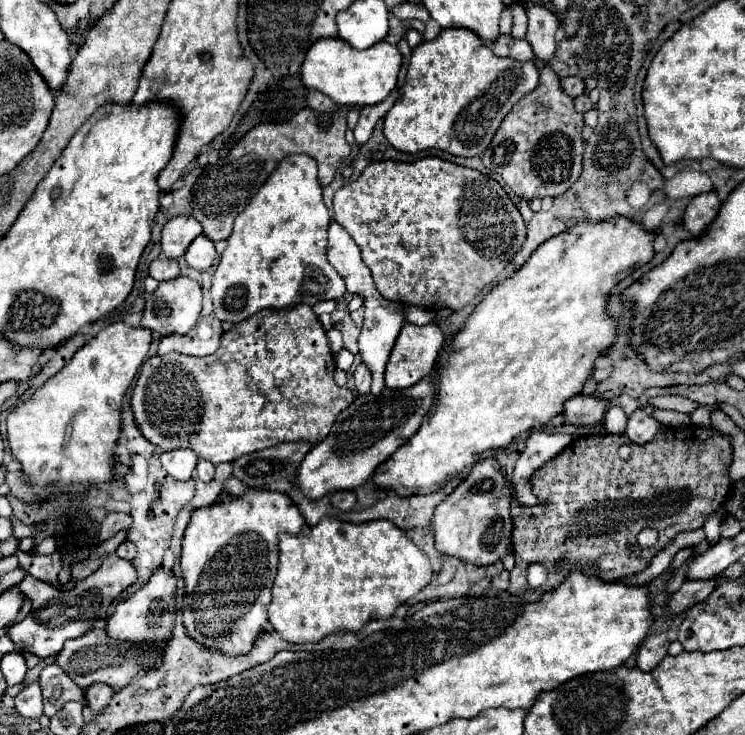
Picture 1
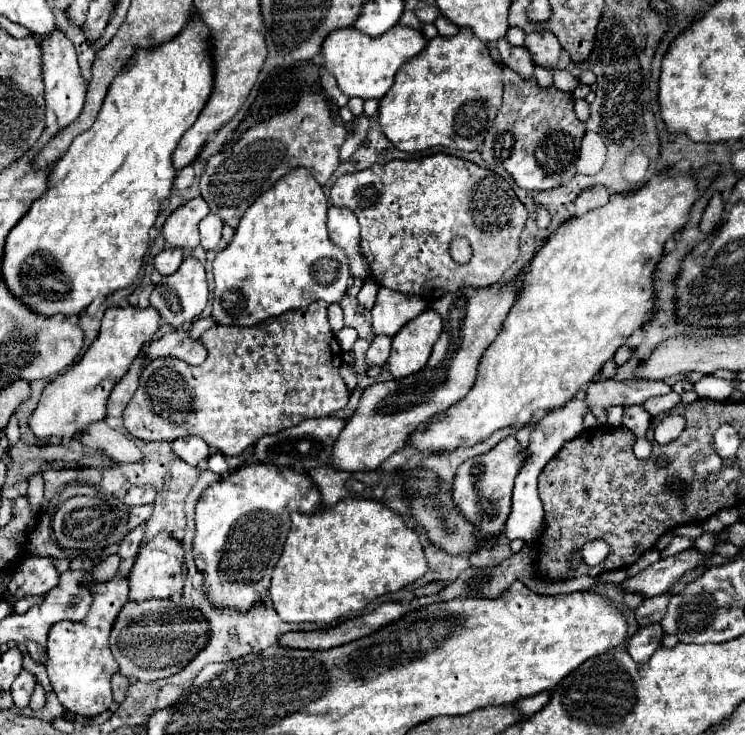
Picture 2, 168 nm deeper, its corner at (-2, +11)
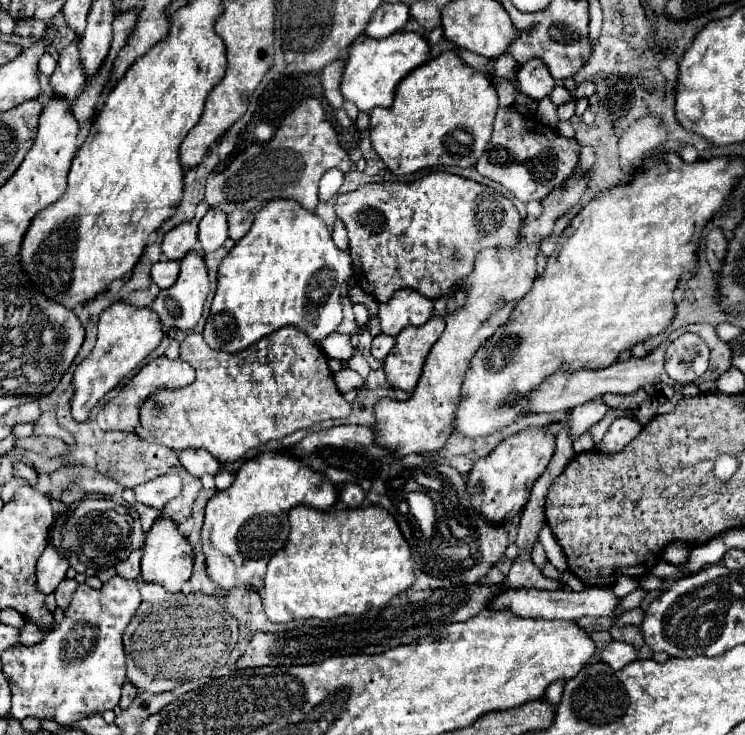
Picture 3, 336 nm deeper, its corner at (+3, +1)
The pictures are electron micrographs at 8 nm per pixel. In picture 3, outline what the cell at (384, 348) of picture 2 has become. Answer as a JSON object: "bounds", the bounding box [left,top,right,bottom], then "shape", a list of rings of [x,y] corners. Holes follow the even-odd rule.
{"bounds":[372,335,394,361],"shape":[[[376,335],[374,341],[372,341],[372,357],[376,357],[378,361],[384,361],[386,355],[390,353],[390,349],[394,347],[394,337],[388,337],[388,335]]]}

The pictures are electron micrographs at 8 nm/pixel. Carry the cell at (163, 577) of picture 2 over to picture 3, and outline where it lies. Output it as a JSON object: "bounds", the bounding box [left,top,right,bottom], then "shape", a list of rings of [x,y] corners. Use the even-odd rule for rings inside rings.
{"bounds":[140,519,194,593],"shape":[[[158,519],[152,529],[146,533],[146,543],[142,547],[142,563],[140,563],[140,579],[144,583],[156,583],[162,585],[166,591],[178,593],[182,591],[182,585],[190,579],[192,575],[192,565],[194,565],[194,553],[192,545],[188,543],[186,537],[182,537],[176,529],[176,525],[168,519]]]}

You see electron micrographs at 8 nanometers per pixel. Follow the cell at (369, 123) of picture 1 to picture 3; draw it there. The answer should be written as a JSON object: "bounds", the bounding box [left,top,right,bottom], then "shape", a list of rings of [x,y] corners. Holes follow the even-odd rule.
{"bounds":[320,169,344,201],"shape":[[[338,169],[326,171],[326,175],[320,179],[320,199],[328,201],[330,197],[334,197],[338,193],[342,181],[344,181],[342,171],[338,171]]]}

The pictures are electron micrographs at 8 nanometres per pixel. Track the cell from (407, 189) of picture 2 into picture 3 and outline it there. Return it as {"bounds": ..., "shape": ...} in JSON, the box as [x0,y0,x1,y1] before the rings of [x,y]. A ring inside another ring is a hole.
{"bounds":[334,171,522,303],"shape":[[[444,171],[428,173],[412,183],[388,181],[360,185],[352,193],[338,195],[334,211],[344,221],[350,237],[350,257],[356,285],[374,295],[380,303],[388,301],[400,289],[414,289],[428,299],[438,299],[446,295],[446,291],[458,279],[470,275],[472,261],[482,249],[512,249],[522,239],[522,217],[518,215],[518,209],[512,205],[510,199],[488,185]],[[454,253],[460,255],[458,261],[454,261]]]}

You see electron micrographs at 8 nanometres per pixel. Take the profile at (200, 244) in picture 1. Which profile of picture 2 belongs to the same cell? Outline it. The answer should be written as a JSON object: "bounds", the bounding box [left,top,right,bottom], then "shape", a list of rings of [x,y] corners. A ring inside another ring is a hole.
{"bounds":[199,213,223,251],"shape":[[[209,213],[207,217],[201,219],[201,223],[199,223],[201,245],[203,245],[207,251],[213,249],[213,247],[219,243],[219,239],[221,239],[221,229],[223,229],[223,221],[221,221],[219,215]]]}

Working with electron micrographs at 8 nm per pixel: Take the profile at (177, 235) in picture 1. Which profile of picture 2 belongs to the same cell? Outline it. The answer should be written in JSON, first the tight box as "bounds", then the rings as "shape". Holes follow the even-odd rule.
{"bounds":[163,197,209,249],"shape":[[[197,197],[173,211],[165,225],[163,225],[163,235],[171,247],[181,247],[181,249],[193,249],[199,245],[199,221],[209,213],[209,205],[205,199]]]}

